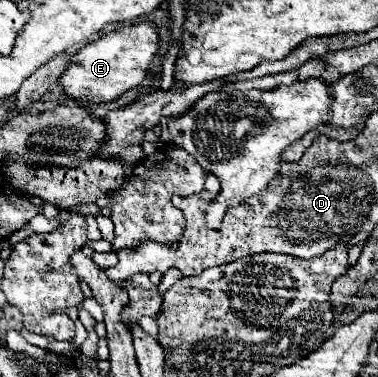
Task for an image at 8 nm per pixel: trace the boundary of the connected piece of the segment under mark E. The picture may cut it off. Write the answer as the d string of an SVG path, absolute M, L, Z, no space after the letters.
M152 21L122 27L120 31L112 31L100 37L98 41L88 43L84 49L80 49L72 57L70 67L60 77L60 85L64 85L66 95L84 103L98 105L114 101L128 89L136 89L146 79L148 69L158 51L160 51L160 37L158 37L158 27Z

